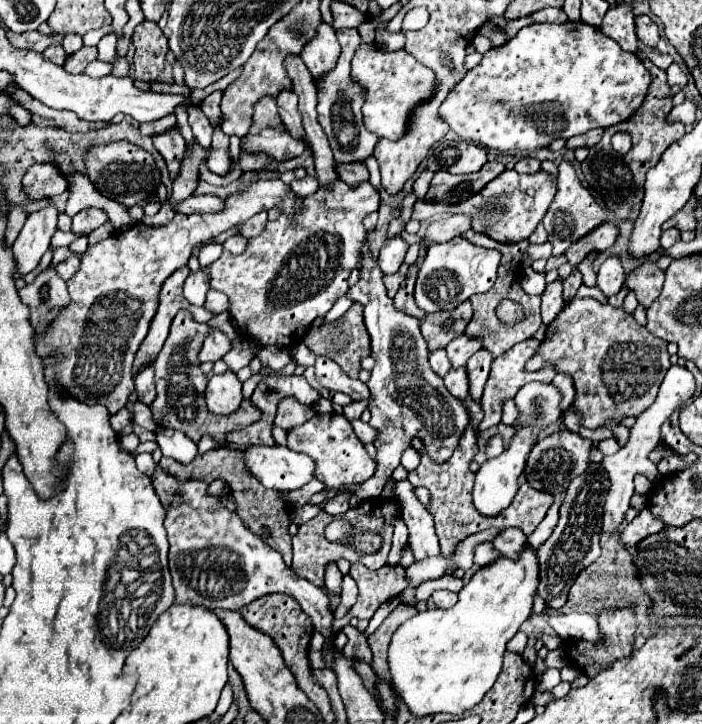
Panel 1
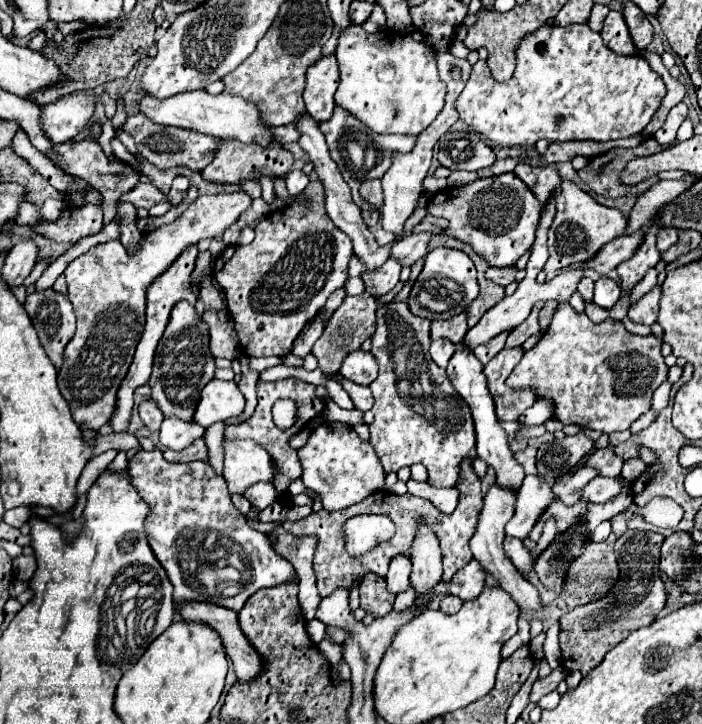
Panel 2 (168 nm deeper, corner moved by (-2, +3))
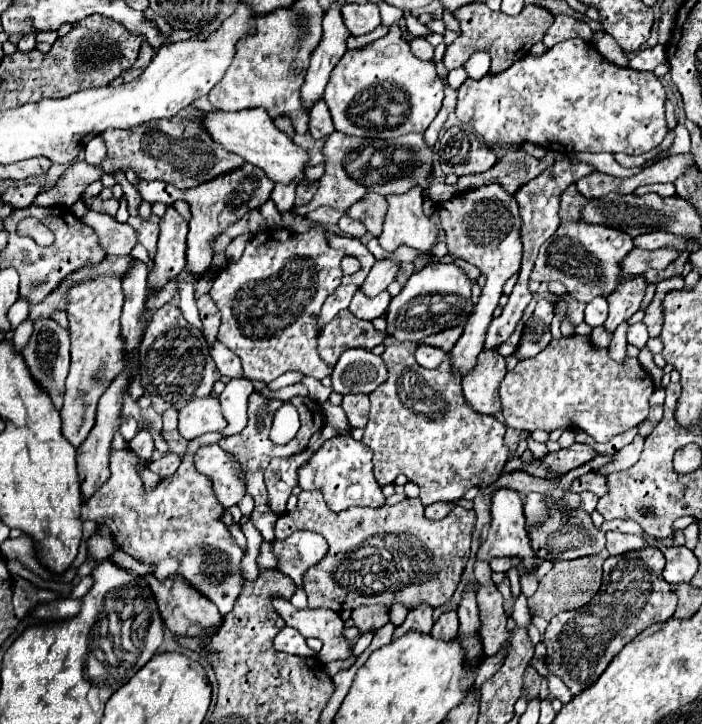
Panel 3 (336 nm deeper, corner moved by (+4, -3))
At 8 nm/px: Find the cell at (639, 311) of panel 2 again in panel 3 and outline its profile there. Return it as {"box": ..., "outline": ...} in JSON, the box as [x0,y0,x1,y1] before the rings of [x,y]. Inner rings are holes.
{"box":[628,322,648,348],"outline":[[[642,322],[628,328],[628,344],[634,344],[636,348],[644,348],[648,342],[648,330]]]}

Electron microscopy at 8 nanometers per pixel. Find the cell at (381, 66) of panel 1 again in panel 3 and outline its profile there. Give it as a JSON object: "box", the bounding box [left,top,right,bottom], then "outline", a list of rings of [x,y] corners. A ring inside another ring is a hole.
{"box":[324,24,444,140],"outline":[[[394,24],[390,28],[388,36],[376,40],[372,46],[366,46],[362,50],[348,50],[342,56],[338,66],[332,70],[324,100],[330,108],[334,130],[344,132],[348,136],[358,136],[358,138],[384,138],[384,140],[388,140],[388,138],[398,138],[398,136],[410,134],[410,132],[424,132],[442,108],[444,86],[436,78],[434,62],[418,60],[412,54],[410,44],[406,44],[400,38],[400,26]]]}

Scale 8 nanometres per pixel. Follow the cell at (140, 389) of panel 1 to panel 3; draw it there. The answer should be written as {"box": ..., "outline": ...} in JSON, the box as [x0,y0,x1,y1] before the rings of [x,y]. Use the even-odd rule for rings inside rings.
{"box":[130,430,154,462],"outline":[[[138,430],[138,434],[130,440],[130,450],[142,458],[144,462],[152,460],[152,452],[154,452],[154,442],[148,430]]]}

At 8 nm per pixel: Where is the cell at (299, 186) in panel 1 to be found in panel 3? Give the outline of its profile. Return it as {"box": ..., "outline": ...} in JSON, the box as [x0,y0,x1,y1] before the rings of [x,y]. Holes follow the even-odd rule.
{"box":[270,184,296,212],"outline":[[[276,184],[270,194],[272,202],[280,212],[288,212],[294,206],[294,196],[296,196],[296,186],[286,186],[286,184]]]}

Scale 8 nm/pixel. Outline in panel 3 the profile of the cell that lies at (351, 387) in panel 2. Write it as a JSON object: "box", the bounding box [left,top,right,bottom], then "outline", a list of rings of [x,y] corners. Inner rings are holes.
{"box":[342,394,370,428],"outline":[[[356,394],[356,396],[344,396],[342,400],[342,410],[346,412],[348,424],[352,428],[364,428],[368,424],[368,412],[370,412],[370,402],[366,394]]]}

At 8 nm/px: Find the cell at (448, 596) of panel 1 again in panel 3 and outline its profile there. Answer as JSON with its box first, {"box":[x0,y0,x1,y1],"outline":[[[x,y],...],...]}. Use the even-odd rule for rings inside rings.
{"box":[432,612,458,642],"outline":[[[446,612],[434,622],[434,628],[432,628],[434,638],[450,642],[450,640],[454,640],[456,634],[458,634],[458,616],[456,616],[456,612]]]}

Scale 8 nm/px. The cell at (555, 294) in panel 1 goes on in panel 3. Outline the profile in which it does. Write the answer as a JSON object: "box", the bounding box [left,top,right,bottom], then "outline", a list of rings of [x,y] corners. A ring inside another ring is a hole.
{"box":[514,300,554,360],"outline":[[[538,300],[530,320],[524,324],[524,332],[520,338],[520,344],[514,352],[514,356],[518,360],[528,360],[532,356],[536,356],[538,352],[542,352],[552,336],[550,336],[550,322],[554,318],[554,306],[548,300]]]}

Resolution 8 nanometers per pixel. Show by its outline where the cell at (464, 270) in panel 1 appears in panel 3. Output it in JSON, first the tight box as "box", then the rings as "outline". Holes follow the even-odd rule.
{"box":[386,264,472,342],"outline":[[[428,264],[424,270],[412,274],[404,284],[402,292],[392,298],[386,310],[386,332],[398,342],[422,342],[426,336],[438,334],[444,328],[454,328],[466,322],[472,312],[472,280],[456,264]]]}

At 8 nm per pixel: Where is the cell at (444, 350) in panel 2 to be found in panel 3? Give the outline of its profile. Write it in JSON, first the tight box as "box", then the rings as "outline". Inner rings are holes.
{"box":[414,344,444,368],"outline":[[[418,344],[414,358],[416,358],[416,362],[418,362],[422,368],[434,368],[434,366],[438,366],[438,364],[442,362],[444,352],[442,352],[442,350],[434,350],[434,346]]]}

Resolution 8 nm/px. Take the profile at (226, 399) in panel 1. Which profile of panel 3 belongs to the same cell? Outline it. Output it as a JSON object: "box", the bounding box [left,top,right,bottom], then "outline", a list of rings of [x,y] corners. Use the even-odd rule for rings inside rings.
{"box":[178,398,226,440],"outline":[[[194,398],[194,402],[180,410],[178,432],[184,440],[194,440],[206,432],[222,432],[224,428],[226,420],[218,398]]]}

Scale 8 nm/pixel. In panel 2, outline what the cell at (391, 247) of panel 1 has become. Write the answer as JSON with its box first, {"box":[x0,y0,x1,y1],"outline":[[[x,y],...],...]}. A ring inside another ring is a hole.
{"box":[362,256,400,296],"outline":[[[390,256],[376,272],[372,272],[372,274],[368,274],[368,272],[364,272],[362,274],[362,280],[364,280],[364,284],[366,284],[366,290],[372,294],[372,296],[382,296],[382,294],[386,294],[388,290],[392,290],[394,286],[396,286],[396,282],[400,280],[400,262],[394,258],[394,256]]]}

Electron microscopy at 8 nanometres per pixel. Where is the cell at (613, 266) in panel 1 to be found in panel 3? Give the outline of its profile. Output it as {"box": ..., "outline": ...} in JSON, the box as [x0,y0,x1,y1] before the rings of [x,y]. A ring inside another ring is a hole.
{"box":[584,298,608,328],"outline":[[[594,298],[592,302],[586,304],[584,322],[586,322],[590,328],[602,326],[602,324],[606,322],[606,316],[608,316],[608,302],[606,302],[606,298]]]}

